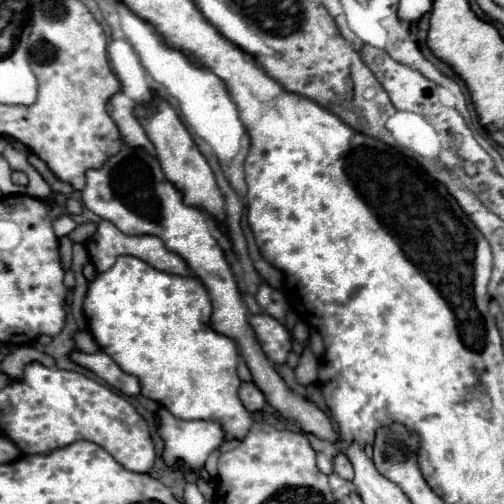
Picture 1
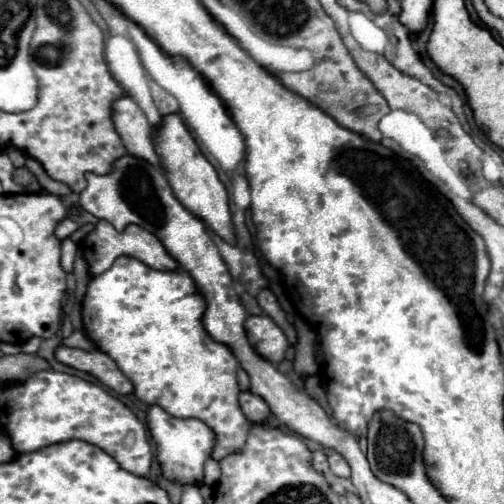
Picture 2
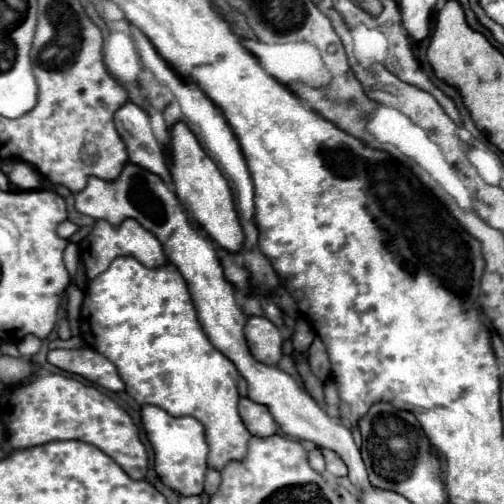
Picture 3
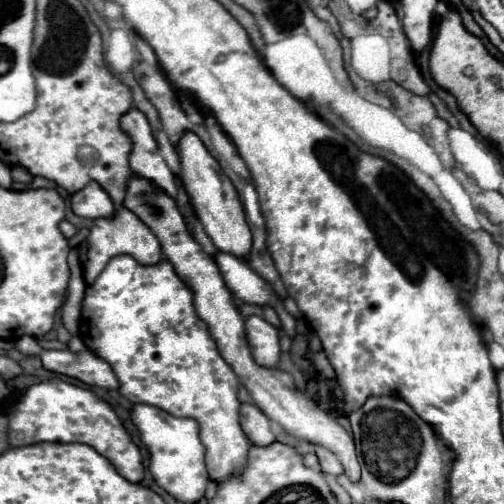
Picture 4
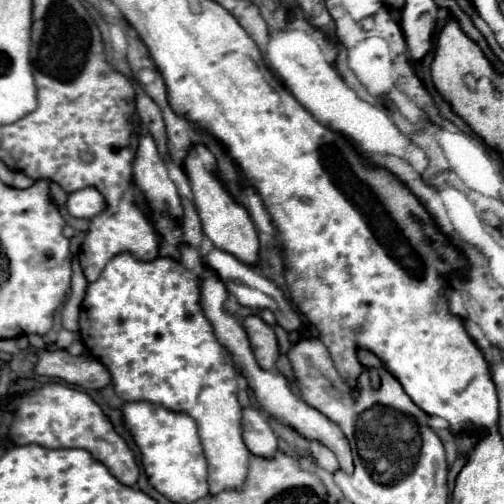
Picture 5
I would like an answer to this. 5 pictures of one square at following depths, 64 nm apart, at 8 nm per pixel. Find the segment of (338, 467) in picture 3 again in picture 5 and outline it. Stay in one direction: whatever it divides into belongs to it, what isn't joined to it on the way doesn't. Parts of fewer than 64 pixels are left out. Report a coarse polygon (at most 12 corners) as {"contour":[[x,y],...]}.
{"contour":[[310,440],[310,454],[328,472],[338,468],[330,448]]}

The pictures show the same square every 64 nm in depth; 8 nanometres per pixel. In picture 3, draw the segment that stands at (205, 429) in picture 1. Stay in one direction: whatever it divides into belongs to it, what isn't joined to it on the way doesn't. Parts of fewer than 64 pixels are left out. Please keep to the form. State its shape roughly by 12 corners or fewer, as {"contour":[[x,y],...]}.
{"contour":[[142,406],[162,484],[204,490],[208,444],[196,418]]}

